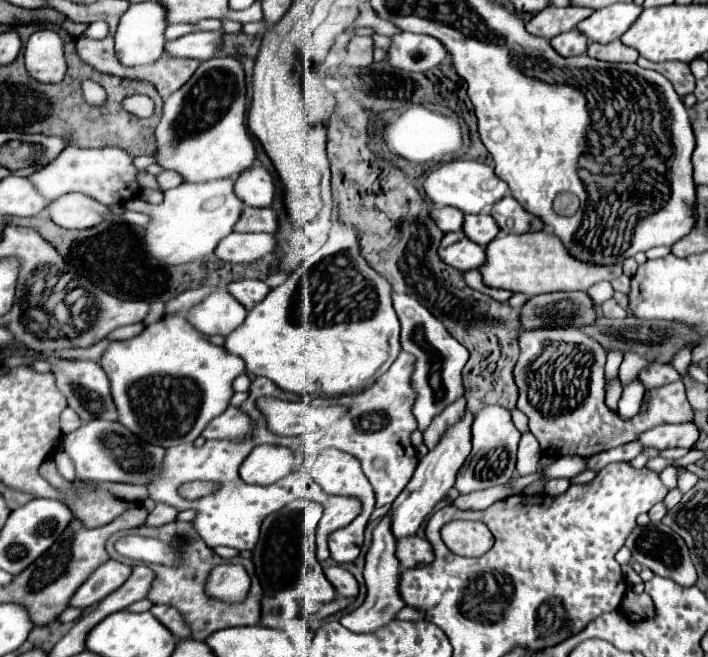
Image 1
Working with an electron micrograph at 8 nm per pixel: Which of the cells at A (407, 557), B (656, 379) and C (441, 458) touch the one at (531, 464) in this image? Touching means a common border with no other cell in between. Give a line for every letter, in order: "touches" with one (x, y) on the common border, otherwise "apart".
A: apart
B: apart
C: apart

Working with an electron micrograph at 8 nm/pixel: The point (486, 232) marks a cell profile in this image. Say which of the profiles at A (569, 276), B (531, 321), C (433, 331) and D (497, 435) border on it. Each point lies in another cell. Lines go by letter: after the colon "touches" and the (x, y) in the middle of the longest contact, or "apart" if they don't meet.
A: touches (492, 240)
B: apart
C: apart
D: apart

